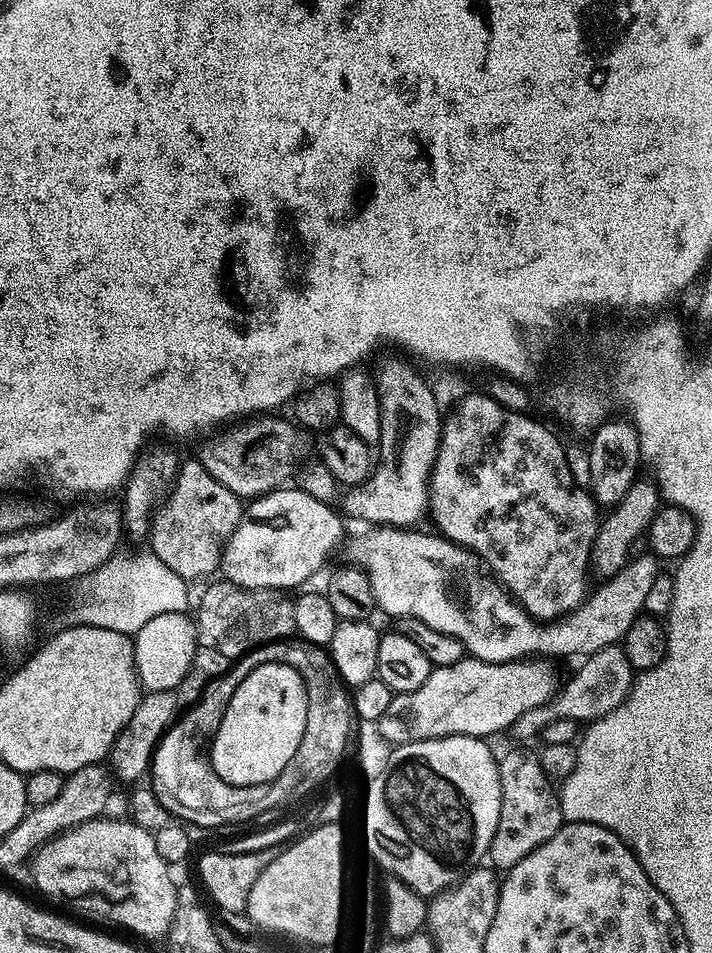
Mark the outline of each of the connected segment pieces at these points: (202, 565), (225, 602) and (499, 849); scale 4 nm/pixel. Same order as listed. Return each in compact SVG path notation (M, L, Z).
M186 459L179 465L174 486L159 508L153 513L148 543L150 551L162 563L185 580L192 582L194 578L216 572L219 567L223 542L237 526L243 516L241 499L220 482L214 480L200 465L199 459Z
M223 578L217 579L217 584L212 584L200 596L200 605L197 606L196 612L194 608L194 619L196 621L196 643L201 648L209 648L210 650L219 650L221 654L226 654L229 658L237 658L252 648L261 647L266 643L274 643L276 640L287 640L296 631L294 626L294 606L287 591L279 588L243 588L237 584L232 584L229 580Z
M508 752L499 761L500 785L504 805L500 811L500 825L496 837L490 842L487 859L496 870L507 870L518 866L542 842L554 838L566 821L560 809L557 789L552 788L540 760L532 752Z

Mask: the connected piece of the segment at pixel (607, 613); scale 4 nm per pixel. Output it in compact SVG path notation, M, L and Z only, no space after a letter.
M376 526L368 530L364 540L356 540L352 544L351 563L359 566L366 573L374 590L377 609L393 618L401 616L418 618L418 622L426 622L426 626L442 634L450 634L450 638L458 638L458 642L464 644L465 653L469 657L495 664L505 664L511 660L528 657L587 658L596 652L601 652L603 648L619 645L623 641L626 630L630 630L630 626L634 626L634 622L645 611L646 594L649 593L649 587L653 585L658 571L657 557L651 554L633 555L628 563L622 566L622 570L618 570L618 574L614 574L609 580L597 583L575 610L567 612L565 616L559 616L556 620L542 621L533 619L531 613L524 609L512 593L492 575L484 561L469 548L463 548L461 544L447 540L439 534L431 536L428 532L412 531L416 530L411 527Z

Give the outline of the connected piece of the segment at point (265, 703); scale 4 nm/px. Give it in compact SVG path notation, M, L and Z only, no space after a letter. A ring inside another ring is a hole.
M280 664L258 666L234 690L222 722L211 737L212 768L227 784L271 785L279 781L290 758L294 758L305 730L306 686L298 670Z

